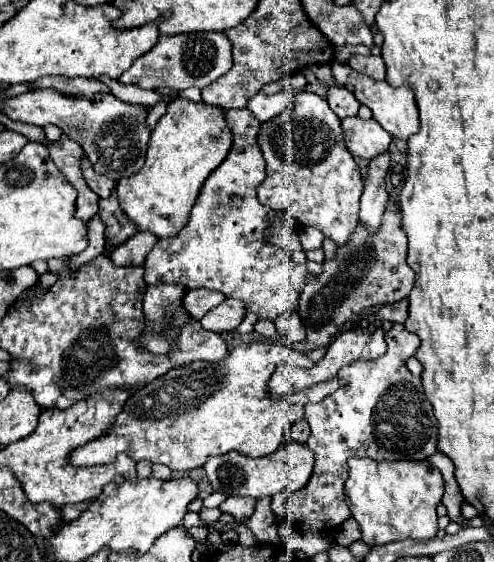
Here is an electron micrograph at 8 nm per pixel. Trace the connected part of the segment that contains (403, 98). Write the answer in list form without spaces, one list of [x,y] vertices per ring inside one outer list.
[[[332,63],[332,73],[334,79],[339,85],[350,84],[354,87],[354,95],[356,99],[370,107],[374,119],[392,135],[398,139],[408,139],[408,135],[416,133],[420,123],[418,123],[418,107],[416,107],[416,99],[410,87],[402,85],[402,87],[390,87],[386,81],[376,81],[372,77],[366,77],[364,73],[354,71],[350,65],[340,65],[340,63]]]

